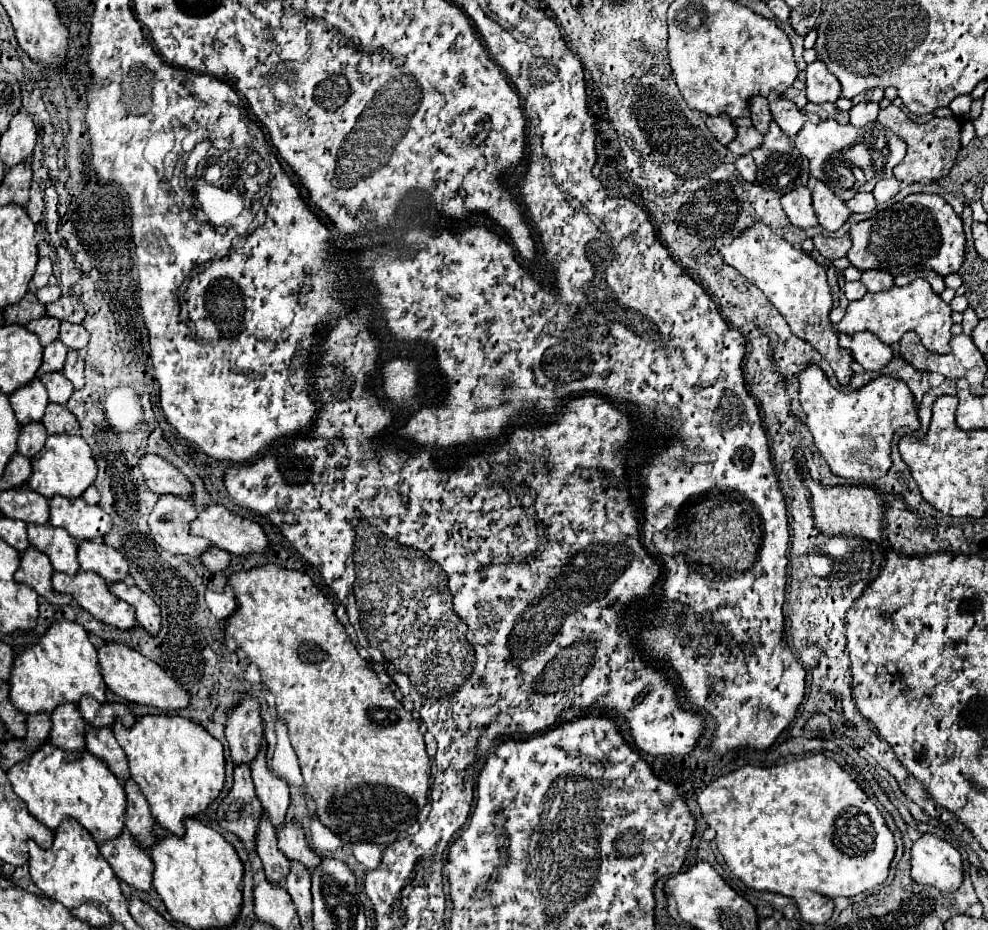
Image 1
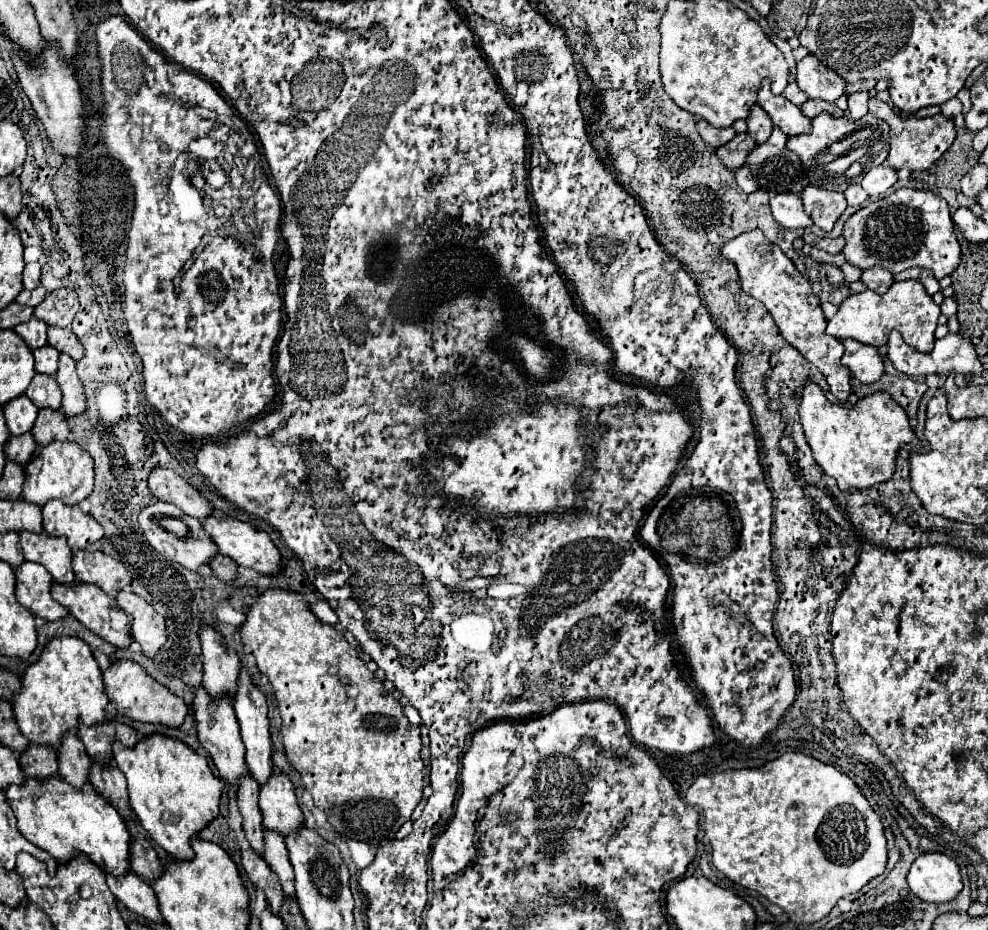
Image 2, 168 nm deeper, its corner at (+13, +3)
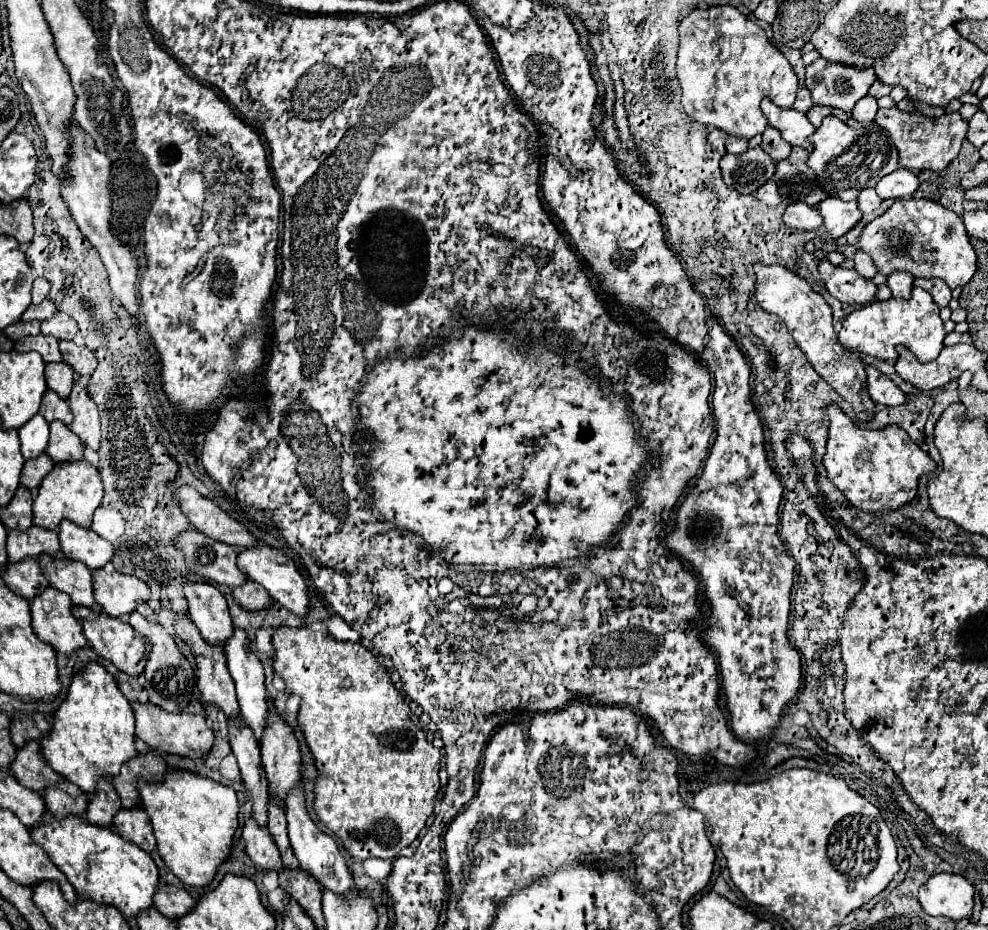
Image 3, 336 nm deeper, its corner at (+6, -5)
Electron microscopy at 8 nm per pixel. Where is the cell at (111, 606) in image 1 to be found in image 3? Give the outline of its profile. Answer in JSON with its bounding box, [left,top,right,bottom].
[71,606,147,676]

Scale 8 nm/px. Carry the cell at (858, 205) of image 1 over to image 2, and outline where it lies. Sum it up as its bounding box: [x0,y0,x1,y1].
[844,184,868,206]

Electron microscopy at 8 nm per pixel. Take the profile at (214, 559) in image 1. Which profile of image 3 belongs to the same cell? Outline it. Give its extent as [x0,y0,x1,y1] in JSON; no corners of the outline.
[233,580,273,610]

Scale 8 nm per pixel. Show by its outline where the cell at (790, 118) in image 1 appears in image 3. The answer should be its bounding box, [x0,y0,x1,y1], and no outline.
[761,98,815,151]

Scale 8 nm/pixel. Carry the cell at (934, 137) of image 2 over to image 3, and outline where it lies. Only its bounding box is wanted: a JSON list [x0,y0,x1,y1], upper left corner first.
[875,108,967,172]

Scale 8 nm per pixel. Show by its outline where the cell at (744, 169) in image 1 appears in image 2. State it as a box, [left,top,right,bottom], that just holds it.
[736,166,758,192]

